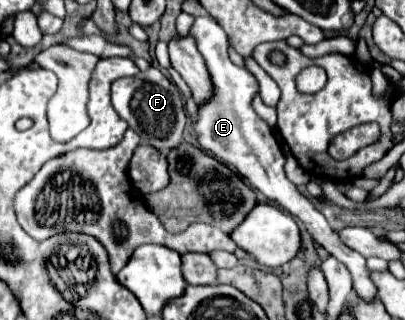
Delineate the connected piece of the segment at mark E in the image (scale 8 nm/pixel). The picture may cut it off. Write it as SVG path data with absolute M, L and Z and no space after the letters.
M197 16L191 26L191 36L195 38L197 50L205 58L207 68L211 70L211 80L215 82L215 98L211 98L211 102L207 102L207 104L203 104L203 108L199 108L199 122L195 124L195 132L197 132L201 148L205 152L213 154L215 158L219 158L221 162L235 166L237 172L241 176L245 176L255 190L259 190L269 200L277 202L289 214L299 218L305 224L307 232L313 236L313 240L319 242L331 256L335 256L349 268L349 272L353 276L353 290L357 292L357 296L363 300L373 300L377 296L377 288L369 278L365 258L361 254L357 254L355 250L343 246L343 242L339 242L337 232L331 230L331 226L327 224L325 216L319 210L315 210L311 200L305 198L287 180L285 170L283 170L285 156L283 156L271 128L267 126L267 122L263 122L251 106L251 100L257 94L259 84L249 70L239 68L231 62L229 52L227 52L229 42L227 42L227 34L223 32L223 28L209 16Z

